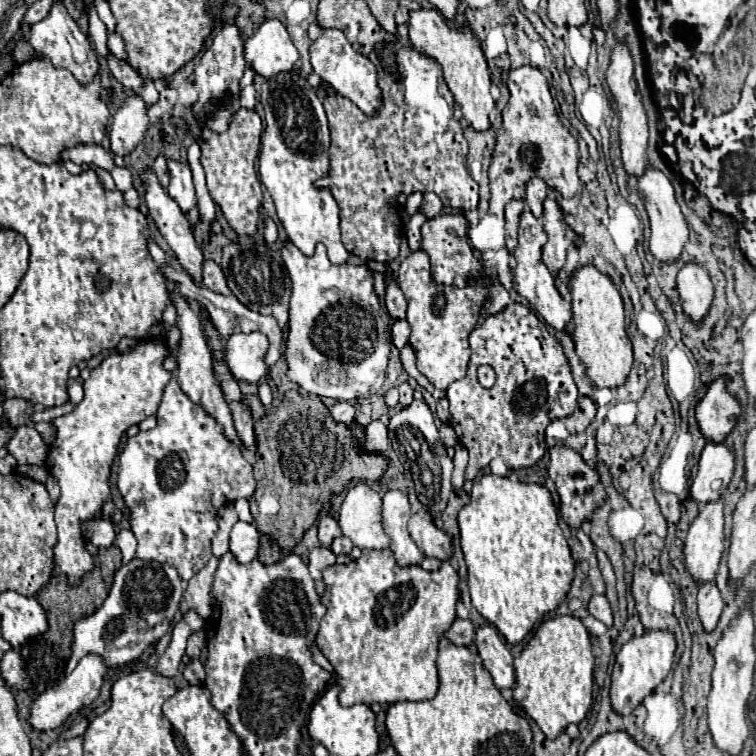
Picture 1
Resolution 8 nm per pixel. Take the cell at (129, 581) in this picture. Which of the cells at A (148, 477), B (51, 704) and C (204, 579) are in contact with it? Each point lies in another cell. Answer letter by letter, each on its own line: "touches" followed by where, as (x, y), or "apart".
A: touches (163, 563)
B: touches (86, 655)
C: touches (181, 598)

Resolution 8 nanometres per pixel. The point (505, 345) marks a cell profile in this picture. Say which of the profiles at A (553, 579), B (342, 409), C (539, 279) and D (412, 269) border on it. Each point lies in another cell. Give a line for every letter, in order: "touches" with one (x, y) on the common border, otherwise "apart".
A: touches (479, 475)
B: apart
C: touches (536, 315)
D: touches (468, 361)

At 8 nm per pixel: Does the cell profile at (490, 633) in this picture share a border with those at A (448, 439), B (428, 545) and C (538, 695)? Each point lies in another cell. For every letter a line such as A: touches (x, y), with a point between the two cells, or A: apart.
A: apart
B: apart
C: touches (514, 673)

